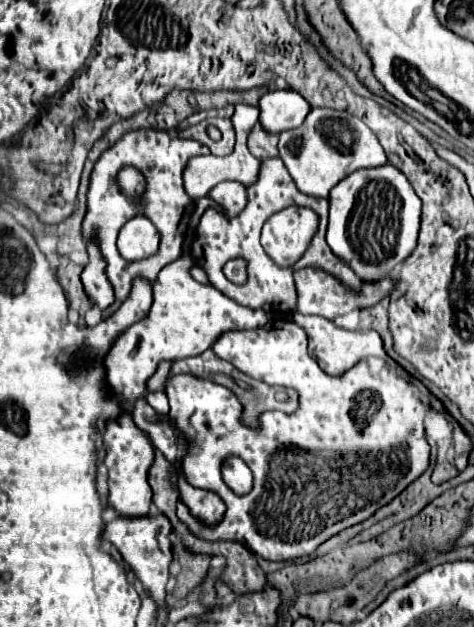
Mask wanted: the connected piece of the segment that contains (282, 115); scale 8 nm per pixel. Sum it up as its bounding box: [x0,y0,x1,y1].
[260,90,310,134]

